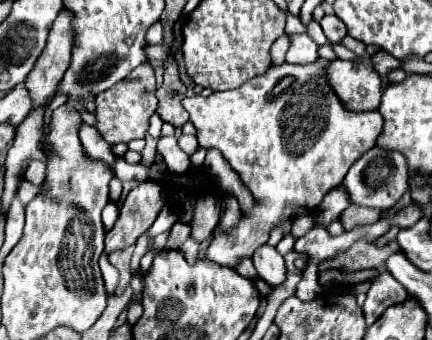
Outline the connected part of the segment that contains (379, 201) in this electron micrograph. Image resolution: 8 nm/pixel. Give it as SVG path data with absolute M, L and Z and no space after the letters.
M371 148L369 152L365 152L347 172L343 184L349 192L351 204L353 206L367 206L367 208L377 208L381 212L391 210L401 198L403 194L409 190L409 176L405 170L405 156L401 156L401 152L389 152L383 148Z

